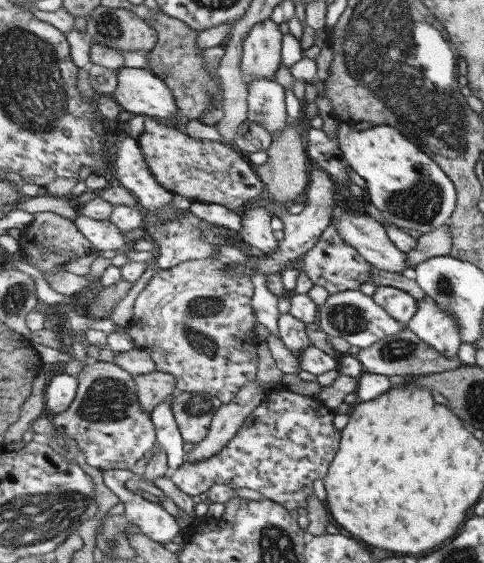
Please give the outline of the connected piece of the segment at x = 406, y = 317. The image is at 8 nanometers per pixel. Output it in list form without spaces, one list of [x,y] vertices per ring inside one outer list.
[[[378,286],[372,294],[375,302],[382,306],[395,320],[407,326],[415,314],[415,300],[411,294],[407,294],[393,286]]]

